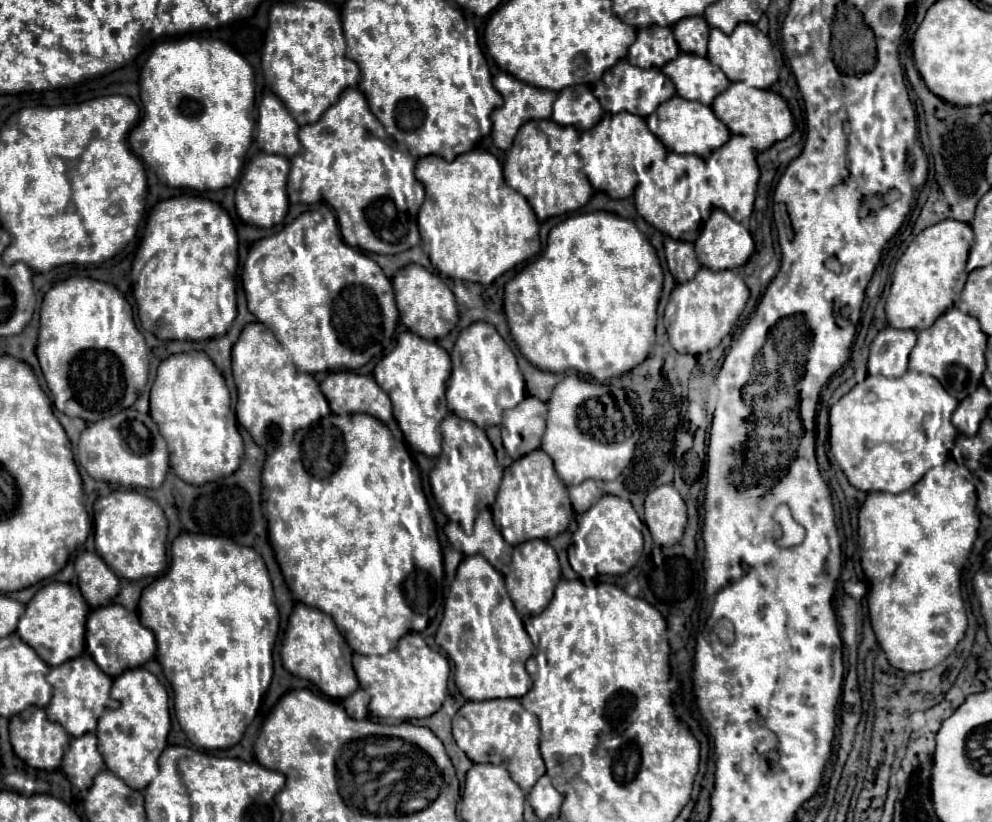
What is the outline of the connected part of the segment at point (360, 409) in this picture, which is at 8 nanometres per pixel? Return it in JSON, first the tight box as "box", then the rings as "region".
{"box":[321,371,393,423],"region":[[[353,371],[329,373],[321,383],[321,391],[335,415],[367,413],[383,423],[393,417],[389,395],[373,381],[373,377]]]}

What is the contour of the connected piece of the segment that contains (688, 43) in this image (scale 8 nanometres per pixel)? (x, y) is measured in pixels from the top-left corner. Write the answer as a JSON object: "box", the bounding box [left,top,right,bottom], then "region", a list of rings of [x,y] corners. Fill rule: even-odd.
{"box":[673,17,709,57],"region":[[[687,17],[673,25],[673,33],[677,37],[679,49],[683,53],[695,53],[705,57],[707,55],[707,39],[709,39],[709,25],[703,17]]]}

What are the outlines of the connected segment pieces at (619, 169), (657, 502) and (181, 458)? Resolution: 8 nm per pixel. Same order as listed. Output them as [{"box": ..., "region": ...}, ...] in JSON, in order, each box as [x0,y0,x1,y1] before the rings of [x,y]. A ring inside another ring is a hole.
[{"box":[577,113,667,199],"region":[[[607,113],[593,129],[581,133],[577,141],[577,153],[583,161],[583,171],[597,191],[607,193],[611,199],[627,199],[633,195],[639,181],[633,167],[633,153],[667,153],[667,149],[649,131],[643,117],[631,113]]]},{"box":[643,485,687,551],"region":[[[661,485],[646,496],[643,523],[653,539],[653,549],[660,547],[662,551],[663,547],[675,545],[683,537],[683,531],[687,525],[687,507],[685,507],[679,491],[673,485]]]},{"box":[151,353,243,485],"region":[[[177,353],[167,357],[159,365],[155,383],[151,387],[151,419],[155,421],[159,433],[165,437],[169,445],[170,466],[179,479],[191,485],[203,485],[237,471],[243,457],[243,439],[236,415],[229,415],[229,410],[232,409],[231,395],[225,385],[225,379],[205,353]]]}]

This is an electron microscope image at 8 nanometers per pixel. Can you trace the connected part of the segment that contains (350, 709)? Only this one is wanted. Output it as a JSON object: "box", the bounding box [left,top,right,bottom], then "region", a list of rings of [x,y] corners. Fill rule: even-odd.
{"box":[341,689,369,719],"region":[[[357,689],[353,695],[345,697],[341,701],[341,705],[345,707],[345,711],[349,713],[349,717],[353,719],[365,719],[369,715],[367,705],[369,705],[369,693],[365,689]]]}

